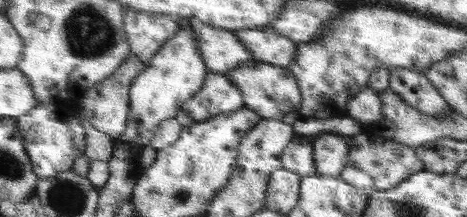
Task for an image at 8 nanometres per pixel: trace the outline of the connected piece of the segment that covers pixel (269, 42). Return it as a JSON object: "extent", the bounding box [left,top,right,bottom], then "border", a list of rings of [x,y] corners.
{"extent":[233,26,298,67],"border":[[[266,26],[233,32],[238,41],[246,45],[254,60],[276,66],[288,67],[298,48],[297,42]]]}

